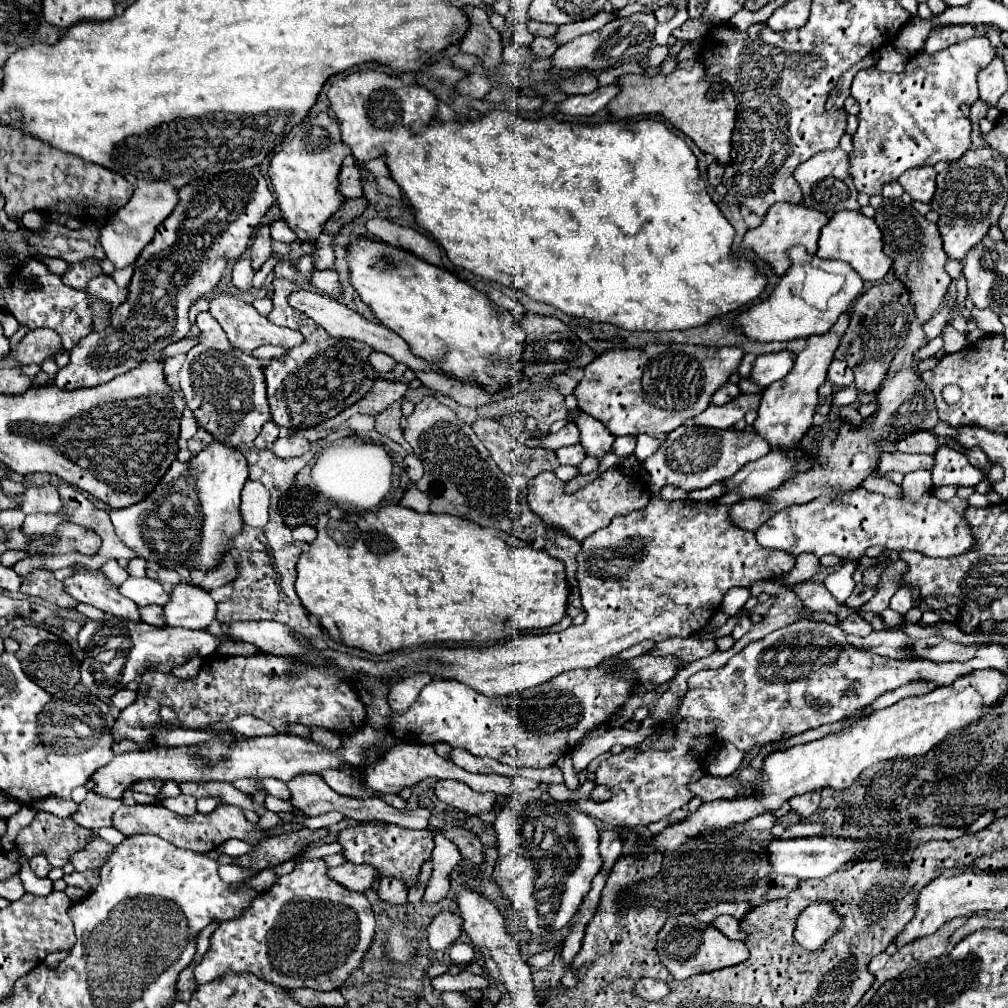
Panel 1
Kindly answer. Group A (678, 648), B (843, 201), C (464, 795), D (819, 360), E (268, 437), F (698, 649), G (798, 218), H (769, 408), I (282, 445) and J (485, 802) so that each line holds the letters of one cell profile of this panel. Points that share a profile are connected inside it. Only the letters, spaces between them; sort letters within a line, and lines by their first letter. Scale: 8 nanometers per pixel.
A F
B
C J
D H
E
G
I

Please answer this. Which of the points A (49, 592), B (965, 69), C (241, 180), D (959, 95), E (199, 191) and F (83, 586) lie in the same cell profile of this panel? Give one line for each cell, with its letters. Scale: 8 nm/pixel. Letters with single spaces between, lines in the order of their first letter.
A
B D
C E
F

